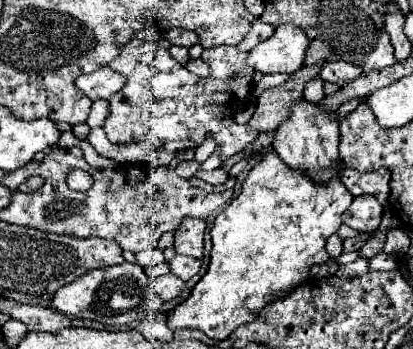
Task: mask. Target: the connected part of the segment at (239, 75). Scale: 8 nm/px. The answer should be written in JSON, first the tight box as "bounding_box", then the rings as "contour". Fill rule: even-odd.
{"bounding_box":[103,40,259,166],"contour":[[[129,40],[123,46],[123,52],[109,64],[115,72],[127,78],[125,86],[109,98],[111,112],[103,130],[111,144],[125,146],[143,142],[145,132],[151,132],[151,138],[163,142],[159,150],[177,152],[195,150],[207,136],[211,136],[221,148],[221,166],[231,156],[253,144],[259,132],[255,132],[251,126],[241,126],[235,122],[235,114],[249,104],[253,90],[251,86],[255,70],[251,70],[245,62],[247,52],[241,52],[235,46],[221,46],[203,50],[201,60],[211,68],[211,74],[205,78],[189,72],[169,54],[169,50],[145,40]]]}

